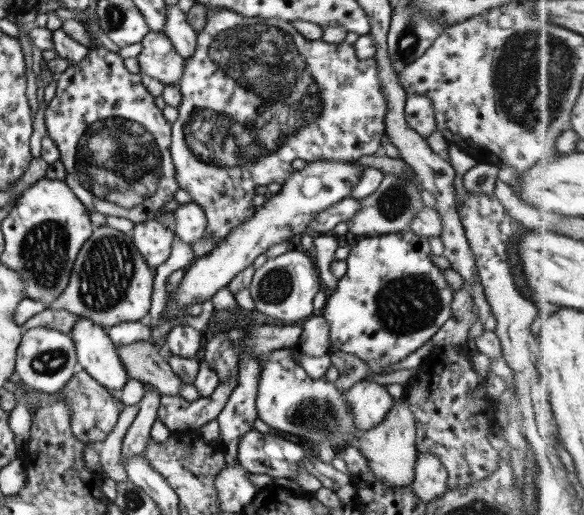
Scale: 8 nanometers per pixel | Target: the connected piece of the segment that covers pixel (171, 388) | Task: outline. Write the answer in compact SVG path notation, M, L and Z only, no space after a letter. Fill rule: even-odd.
M149 341L115 345L115 350L129 379L150 383L164 395L178 395L181 385L186 384L169 366L165 352Z

